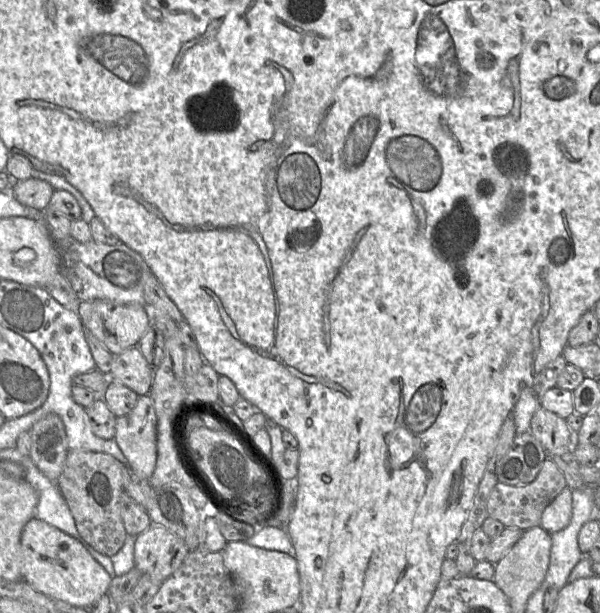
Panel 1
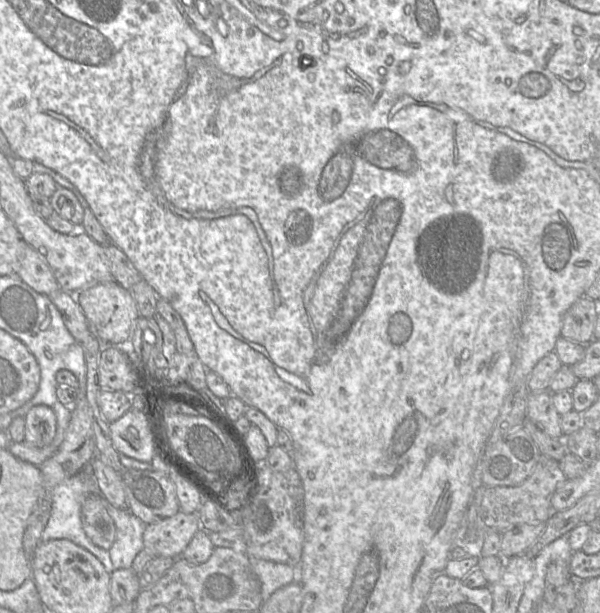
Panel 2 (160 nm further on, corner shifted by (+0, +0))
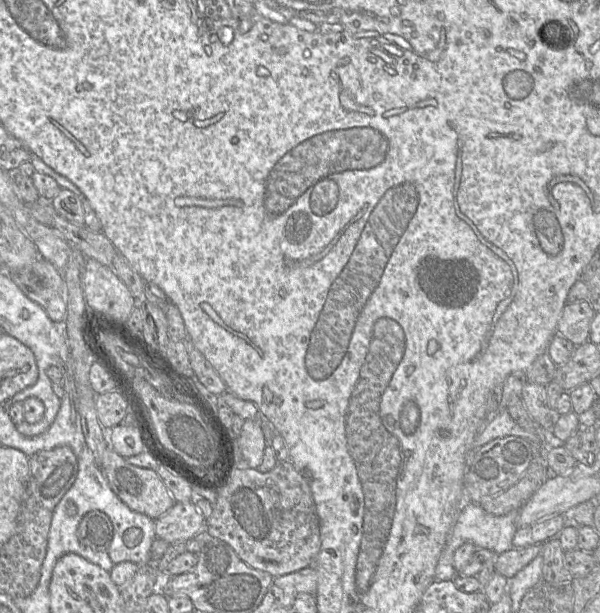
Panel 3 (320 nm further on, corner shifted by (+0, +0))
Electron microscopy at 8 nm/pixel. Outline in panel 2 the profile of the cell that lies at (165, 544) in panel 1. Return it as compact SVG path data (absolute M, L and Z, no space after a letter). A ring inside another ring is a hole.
M179 511L172 517L146 526L143 534L144 548L154 557L178 558L200 529L197 513Z

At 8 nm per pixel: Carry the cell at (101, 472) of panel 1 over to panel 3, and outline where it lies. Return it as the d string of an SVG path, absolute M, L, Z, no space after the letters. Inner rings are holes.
M92 510L86 513L76 531L81 545L93 551L107 551L113 539L113 524L102 511Z

